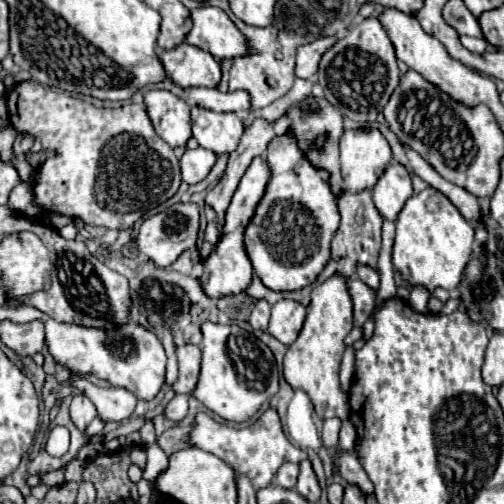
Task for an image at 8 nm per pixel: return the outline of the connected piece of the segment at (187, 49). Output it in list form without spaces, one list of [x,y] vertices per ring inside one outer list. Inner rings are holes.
[[[180,43],[174,49],[160,51],[158,57],[166,69],[166,79],[182,89],[216,87],[220,81],[220,63],[194,45]]]

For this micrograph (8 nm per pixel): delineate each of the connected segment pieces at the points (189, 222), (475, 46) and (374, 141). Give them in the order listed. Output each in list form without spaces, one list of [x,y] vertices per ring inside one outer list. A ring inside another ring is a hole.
[[[176,203],[166,211],[146,219],[138,231],[138,251],[154,261],[158,267],[170,267],[184,251],[196,247],[196,235],[200,227],[200,209],[196,203]]]
[[[460,37],[460,39],[462,39],[462,45],[464,45],[468,51],[472,51],[474,55],[482,55],[482,53],[484,53],[486,43],[484,43],[482,39],[476,39],[476,37]]]
[[[372,127],[372,129],[346,129],[340,137],[340,163],[342,163],[342,179],[344,179],[344,189],[358,193],[364,189],[372,189],[384,169],[390,165],[392,153],[390,145],[384,139],[384,135]]]

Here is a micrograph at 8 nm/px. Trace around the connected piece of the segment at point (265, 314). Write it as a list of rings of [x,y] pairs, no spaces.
[[[258,301],[248,323],[252,325],[252,329],[260,329],[260,331],[266,331],[268,329],[268,321],[270,321],[270,305],[266,301]]]

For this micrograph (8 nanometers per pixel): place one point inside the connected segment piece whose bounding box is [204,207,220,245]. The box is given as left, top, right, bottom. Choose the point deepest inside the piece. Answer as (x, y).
(211, 235)

